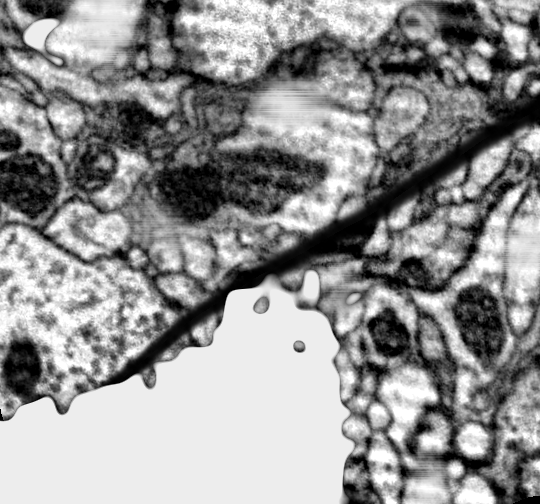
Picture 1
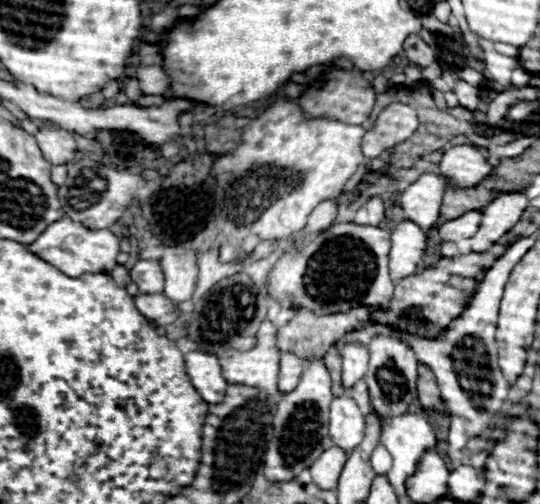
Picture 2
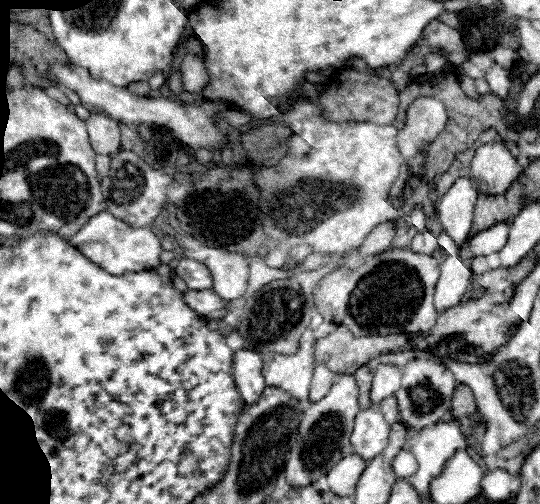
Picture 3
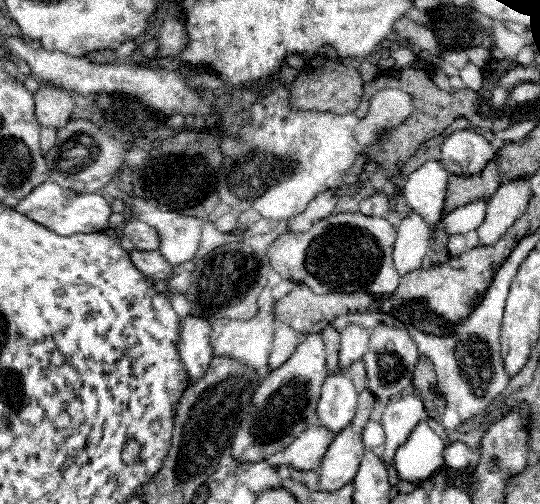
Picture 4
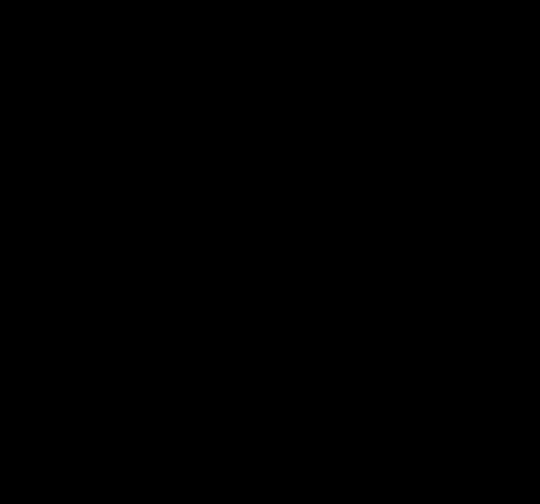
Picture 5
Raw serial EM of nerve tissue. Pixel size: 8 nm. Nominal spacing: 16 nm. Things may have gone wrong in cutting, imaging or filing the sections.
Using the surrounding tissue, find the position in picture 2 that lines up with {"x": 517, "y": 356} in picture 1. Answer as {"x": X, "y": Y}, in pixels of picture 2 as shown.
{"x": 508, "y": 400}

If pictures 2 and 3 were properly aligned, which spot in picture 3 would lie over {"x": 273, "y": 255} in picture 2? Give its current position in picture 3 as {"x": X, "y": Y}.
{"x": 325, "y": 268}

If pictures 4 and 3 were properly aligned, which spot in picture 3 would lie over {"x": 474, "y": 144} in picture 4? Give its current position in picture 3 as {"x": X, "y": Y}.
{"x": 500, "y": 162}

